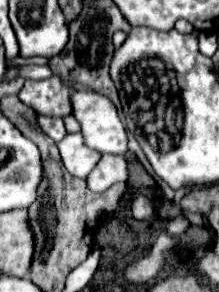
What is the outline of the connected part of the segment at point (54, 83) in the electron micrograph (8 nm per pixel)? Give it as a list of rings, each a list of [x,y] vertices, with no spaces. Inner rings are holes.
[[[58,77],[42,81],[26,81],[20,91],[20,101],[34,105],[34,111],[40,115],[70,115],[70,93],[72,89],[64,87]]]

